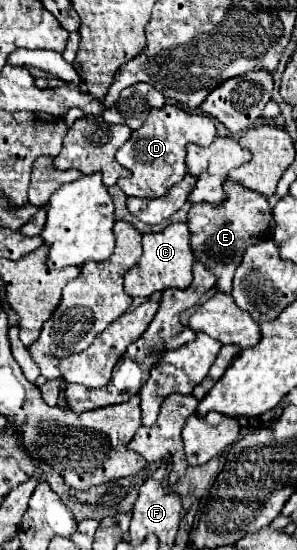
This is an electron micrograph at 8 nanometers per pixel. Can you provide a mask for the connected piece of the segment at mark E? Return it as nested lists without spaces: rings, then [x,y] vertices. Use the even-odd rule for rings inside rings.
[[[225,182],[225,194],[227,198],[223,204],[193,204],[187,214],[187,224],[191,230],[191,248],[195,252],[195,260],[203,262],[218,278],[218,288],[231,294],[233,274],[237,266],[241,264],[243,252],[247,246],[261,242],[263,238],[273,236],[273,214],[269,208],[267,198],[259,196],[257,192],[251,192],[249,188],[243,188],[235,182]],[[215,260],[227,260],[227,283],[225,283],[225,264]]]

